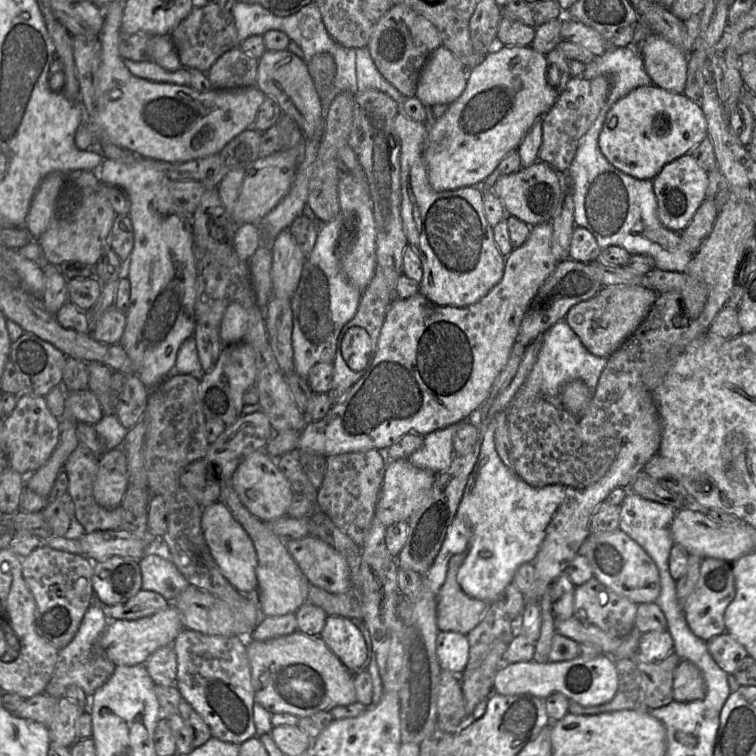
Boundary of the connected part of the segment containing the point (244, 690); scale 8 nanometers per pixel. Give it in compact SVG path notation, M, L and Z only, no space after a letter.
M184 629L172 643L177 658L176 687L181 696L202 716L213 737L237 745L257 737L253 718L255 691L251 681L245 640L247 637L206 635Z

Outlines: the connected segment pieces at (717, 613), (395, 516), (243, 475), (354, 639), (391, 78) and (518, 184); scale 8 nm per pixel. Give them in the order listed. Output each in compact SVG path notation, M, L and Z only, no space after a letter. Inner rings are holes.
M715 558L702 559L699 579L692 594L683 603L689 628L694 635L706 642L726 632L725 610L736 594L732 563Z
M409 459L390 461L385 470L374 518L385 527L399 521L408 521L428 499L436 478L435 474L416 467Z
M263 449L250 453L241 461L231 478L231 485L247 510L266 523L286 516L294 495L290 482L276 465L275 459Z
M328 616L319 636L350 672L367 669L369 657L365 639L353 620Z
M392 6L374 23L367 48L381 75L405 98L411 98L415 97L424 65L440 46L440 34L430 21L405 6Z
M539 159L527 168L500 176L491 190L501 200L506 215L515 216L530 227L550 222L562 202L561 175Z

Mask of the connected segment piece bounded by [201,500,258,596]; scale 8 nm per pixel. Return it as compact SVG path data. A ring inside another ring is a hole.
M221 500L203 507L201 528L210 553L222 574L240 593L253 596L258 586L256 550L245 529L234 519L228 507Z

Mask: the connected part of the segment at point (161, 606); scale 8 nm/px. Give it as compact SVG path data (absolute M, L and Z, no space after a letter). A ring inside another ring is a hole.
M141 589L125 603L106 607L105 615L110 621L138 620L165 610L169 604L160 594Z

